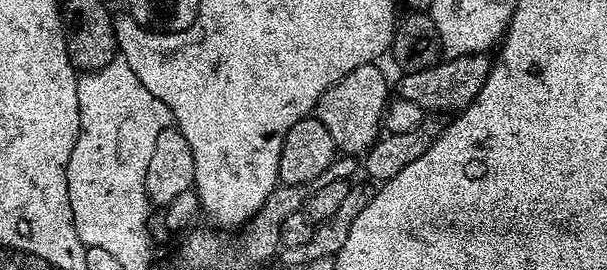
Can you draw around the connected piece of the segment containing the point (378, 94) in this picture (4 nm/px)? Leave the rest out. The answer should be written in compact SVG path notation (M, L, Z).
M377 63L359 65L359 69L351 69L347 77L317 98L315 117L327 127L327 133L331 133L331 141L335 141L338 152L346 156L364 156L382 134L385 109L391 102L391 83L389 87L379 68Z

